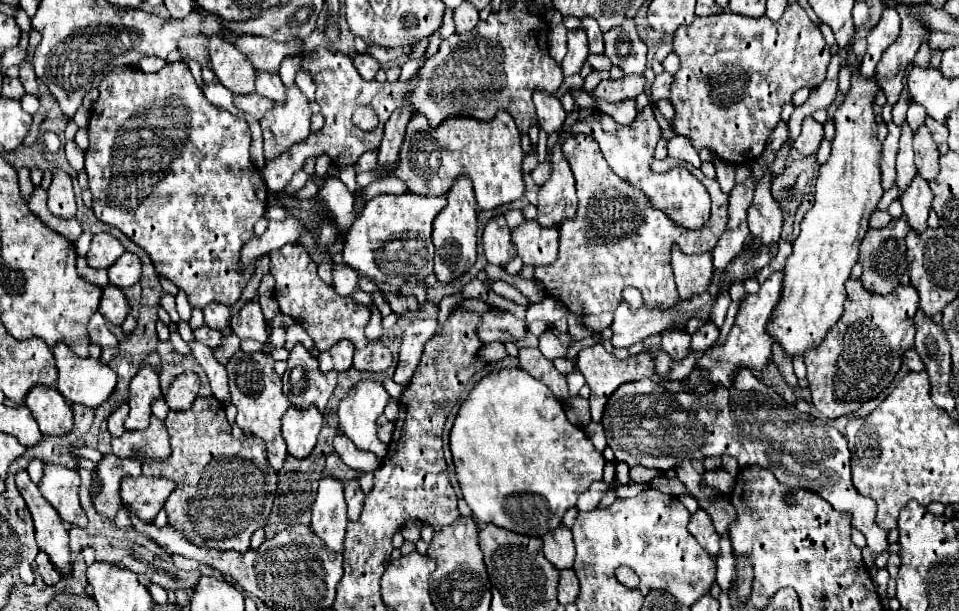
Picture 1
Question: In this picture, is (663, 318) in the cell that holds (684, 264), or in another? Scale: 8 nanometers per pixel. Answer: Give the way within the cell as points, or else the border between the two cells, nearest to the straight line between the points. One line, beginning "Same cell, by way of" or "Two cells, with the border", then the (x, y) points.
Two cells, with the border (679, 299), (689, 299), (692, 298), (692, 295), (702, 294), (705, 290), (708, 290)

